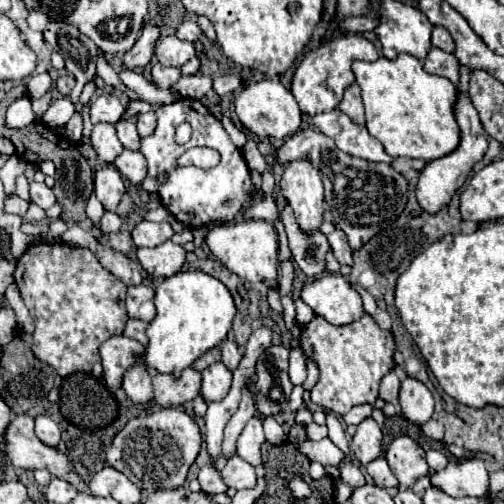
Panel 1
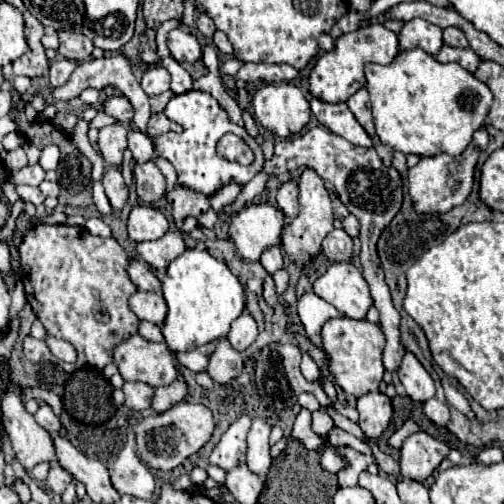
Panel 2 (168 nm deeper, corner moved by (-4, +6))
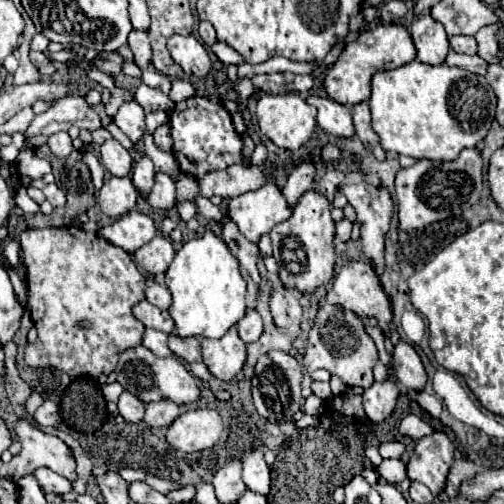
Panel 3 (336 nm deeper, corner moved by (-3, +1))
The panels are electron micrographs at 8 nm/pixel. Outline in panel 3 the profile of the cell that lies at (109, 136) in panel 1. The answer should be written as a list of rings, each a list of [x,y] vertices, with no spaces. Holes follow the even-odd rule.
[[[113,137],[101,145],[101,161],[103,167],[115,177],[125,177],[131,171],[131,163],[133,163],[129,151],[123,149],[123,145]]]

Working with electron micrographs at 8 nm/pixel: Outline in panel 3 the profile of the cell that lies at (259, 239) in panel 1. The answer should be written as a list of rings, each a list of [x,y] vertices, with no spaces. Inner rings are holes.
[[[269,179],[261,189],[233,197],[229,201],[229,217],[251,243],[259,243],[261,235],[267,235],[277,223],[291,217],[291,207],[275,181]]]

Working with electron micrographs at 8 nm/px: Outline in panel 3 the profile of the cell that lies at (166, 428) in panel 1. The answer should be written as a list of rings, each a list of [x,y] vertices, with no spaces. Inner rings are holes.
[[[193,409],[181,413],[167,429],[165,441],[183,453],[197,453],[211,449],[223,431],[223,423],[213,409]]]

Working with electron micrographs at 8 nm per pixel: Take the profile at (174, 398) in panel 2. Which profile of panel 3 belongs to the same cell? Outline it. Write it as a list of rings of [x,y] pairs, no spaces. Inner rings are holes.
[[[161,399],[161,401],[153,401],[147,405],[143,421],[153,429],[165,429],[167,425],[171,425],[171,421],[177,415],[179,415],[179,405],[169,399]]]

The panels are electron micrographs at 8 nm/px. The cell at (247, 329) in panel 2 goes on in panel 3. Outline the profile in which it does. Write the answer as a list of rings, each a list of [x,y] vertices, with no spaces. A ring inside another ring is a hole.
[[[249,309],[247,315],[235,327],[237,327],[237,333],[243,339],[243,343],[255,343],[263,333],[261,315],[255,309]]]

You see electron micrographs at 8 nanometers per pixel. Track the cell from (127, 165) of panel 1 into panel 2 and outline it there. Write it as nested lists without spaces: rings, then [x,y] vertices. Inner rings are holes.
[[[154,162],[136,164],[134,166],[134,180],[136,180],[136,194],[140,200],[150,204],[150,202],[164,198],[166,180]]]

